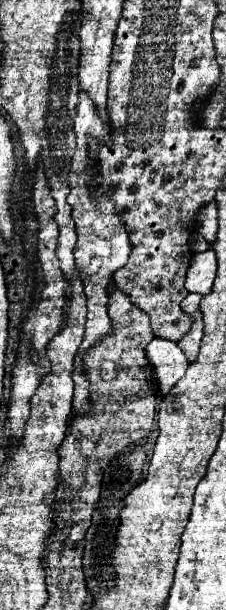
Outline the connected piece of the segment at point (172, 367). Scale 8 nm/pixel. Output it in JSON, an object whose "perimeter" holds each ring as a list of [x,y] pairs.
{"perimeter":[[[154,338],[146,346],[146,356],[148,356],[150,364],[154,366],[154,372],[158,376],[158,384],[160,384],[160,392],[164,396],[184,376],[184,372],[188,368],[188,360],[176,342],[168,342],[162,338]]]}

